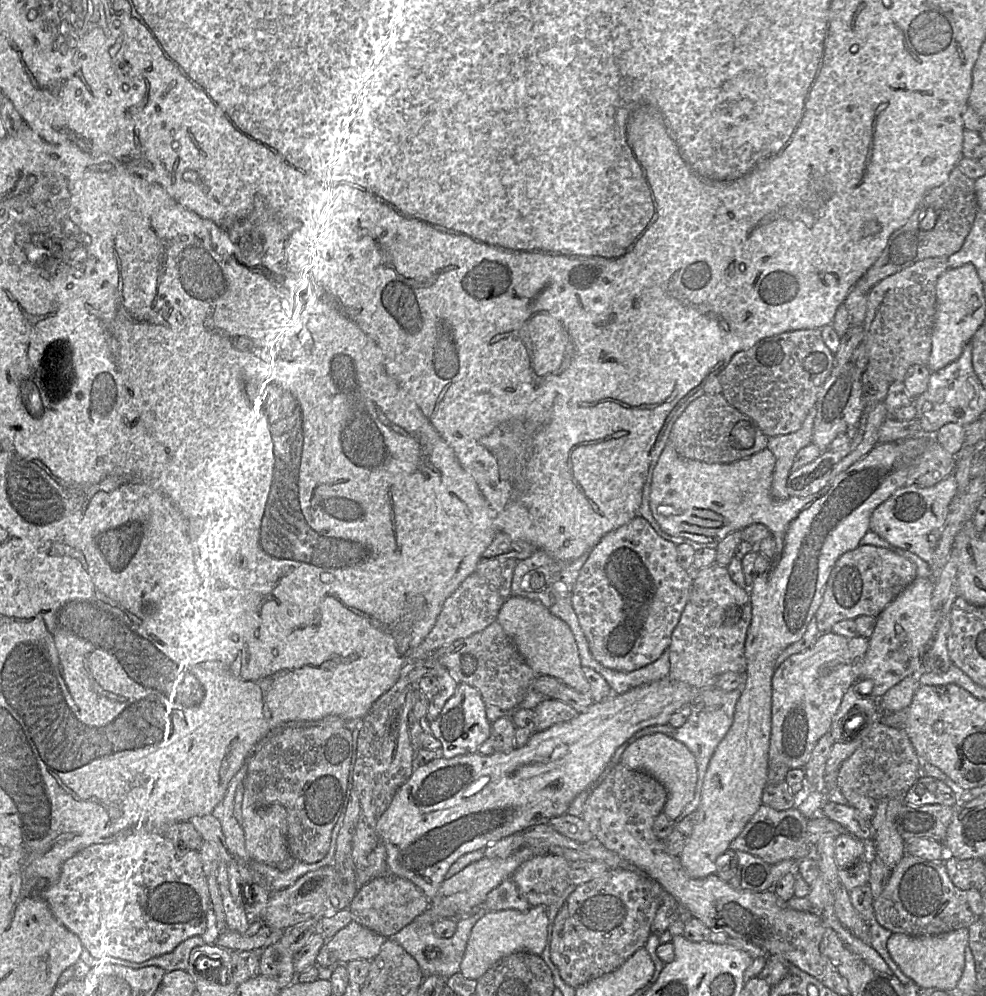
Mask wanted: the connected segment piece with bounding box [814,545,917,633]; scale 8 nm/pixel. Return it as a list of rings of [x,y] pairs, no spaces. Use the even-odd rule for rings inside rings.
[[[860,545],[842,554],[829,574],[822,603],[814,615],[820,633],[831,631],[842,620],[878,616],[916,577],[914,563],[884,548]]]

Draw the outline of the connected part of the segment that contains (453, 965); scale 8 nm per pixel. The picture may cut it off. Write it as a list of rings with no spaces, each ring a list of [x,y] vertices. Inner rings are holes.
[[[480,907],[474,911],[470,917],[453,918],[458,919],[459,921],[455,934],[450,938],[438,937],[433,931],[432,924],[418,922],[416,918],[413,922],[408,924],[389,939],[402,946],[403,949],[419,963],[425,977],[429,975],[440,975],[447,980],[454,974],[460,972],[461,962],[471,931],[476,922],[483,917],[485,911],[486,910]]]

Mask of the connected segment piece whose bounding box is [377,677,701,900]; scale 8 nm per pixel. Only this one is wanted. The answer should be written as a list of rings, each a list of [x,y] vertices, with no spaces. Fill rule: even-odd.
[[[668,677],[661,680],[641,685],[623,694],[612,695],[601,702],[593,703],[585,712],[578,713],[571,720],[556,724],[551,728],[534,732],[528,742],[521,748],[514,748],[507,753],[495,753],[492,755],[482,755],[478,752],[456,756],[453,758],[440,758],[427,762],[423,765],[415,766],[410,778],[397,790],[390,805],[383,813],[377,823],[378,836],[386,849],[386,863],[388,873],[395,877],[408,879],[413,882],[431,900],[438,892],[449,868],[463,855],[484,849],[504,837],[524,832],[536,825],[548,824],[548,822],[558,816],[567,814],[567,810],[572,801],[581,792],[596,788],[605,777],[621,763],[621,757],[625,750],[625,743],[628,742],[638,731],[651,727],[668,724],[671,716],[684,706],[691,705],[701,689],[691,686],[688,683],[672,680]]]

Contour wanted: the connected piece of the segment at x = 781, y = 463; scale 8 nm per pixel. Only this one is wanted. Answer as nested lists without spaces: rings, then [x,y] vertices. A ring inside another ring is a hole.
[[[816,407],[811,408],[797,431],[768,437],[767,448],[775,457],[775,466],[772,473],[771,495],[777,500],[789,498],[787,492],[787,478],[797,452],[812,443],[813,423]]]

